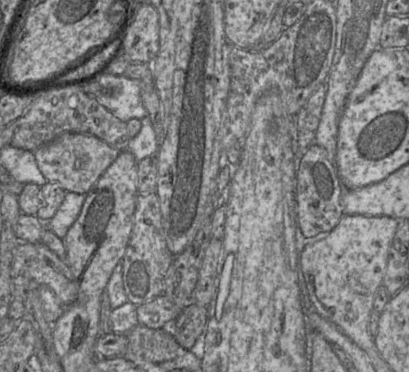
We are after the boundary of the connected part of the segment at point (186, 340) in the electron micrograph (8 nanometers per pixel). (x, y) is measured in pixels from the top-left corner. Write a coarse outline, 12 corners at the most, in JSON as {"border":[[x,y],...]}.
{"border":[[192,303],[170,325],[191,350],[205,333],[208,308]]}

